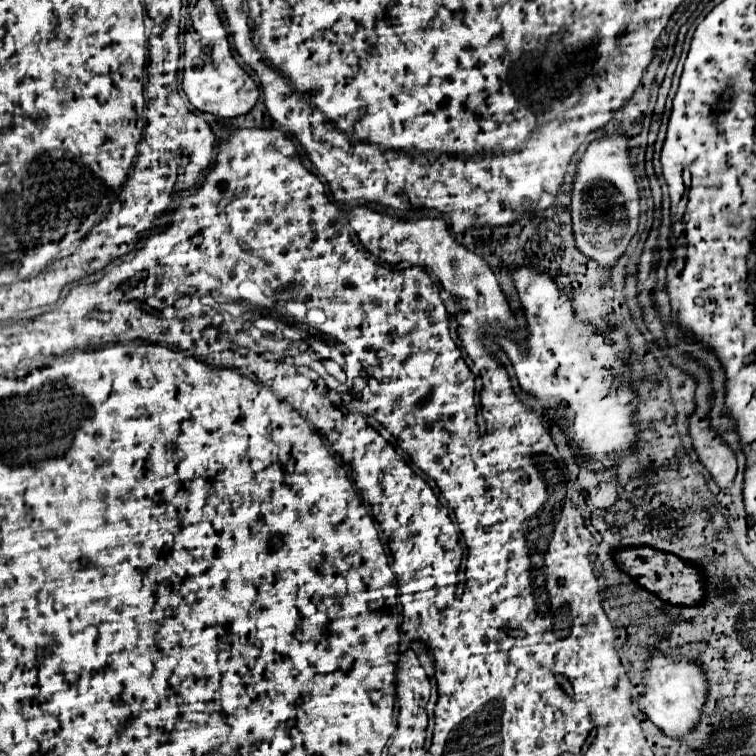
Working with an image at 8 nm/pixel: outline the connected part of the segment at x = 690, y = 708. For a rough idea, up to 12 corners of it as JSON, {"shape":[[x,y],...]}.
{"shape":[[655,655],[641,711],[669,737],[701,717],[707,685],[693,661]]}

